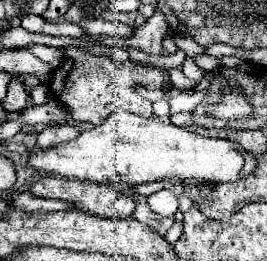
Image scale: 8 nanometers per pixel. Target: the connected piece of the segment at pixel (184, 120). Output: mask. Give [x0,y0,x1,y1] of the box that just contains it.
[169,113,201,131]

